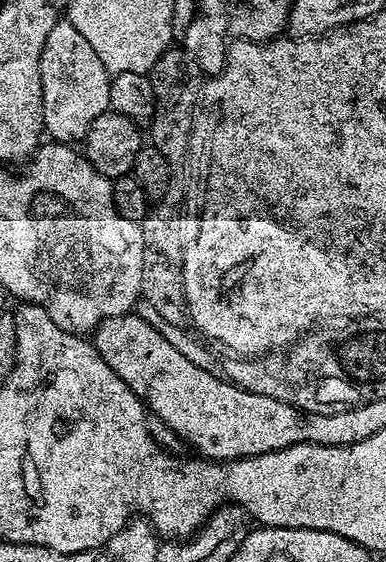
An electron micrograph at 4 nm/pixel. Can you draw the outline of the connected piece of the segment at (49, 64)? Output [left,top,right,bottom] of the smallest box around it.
[40,17,111,145]

